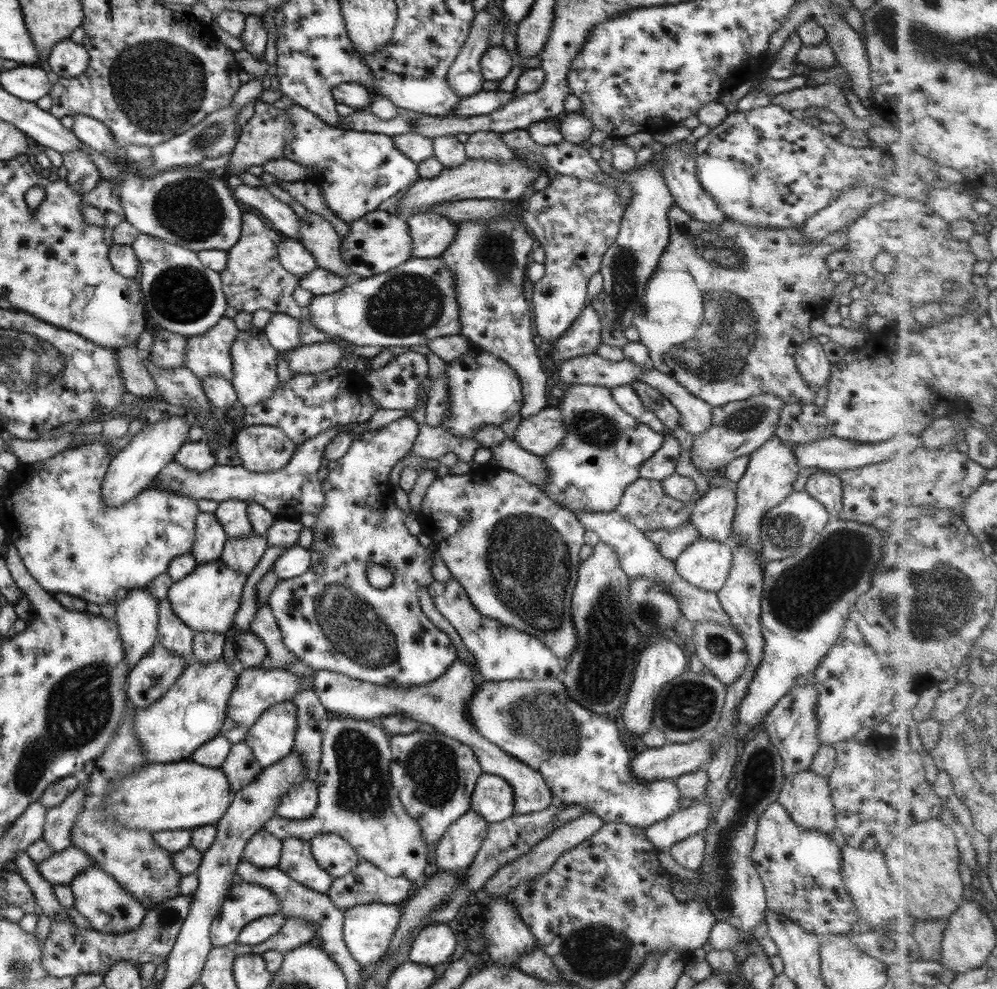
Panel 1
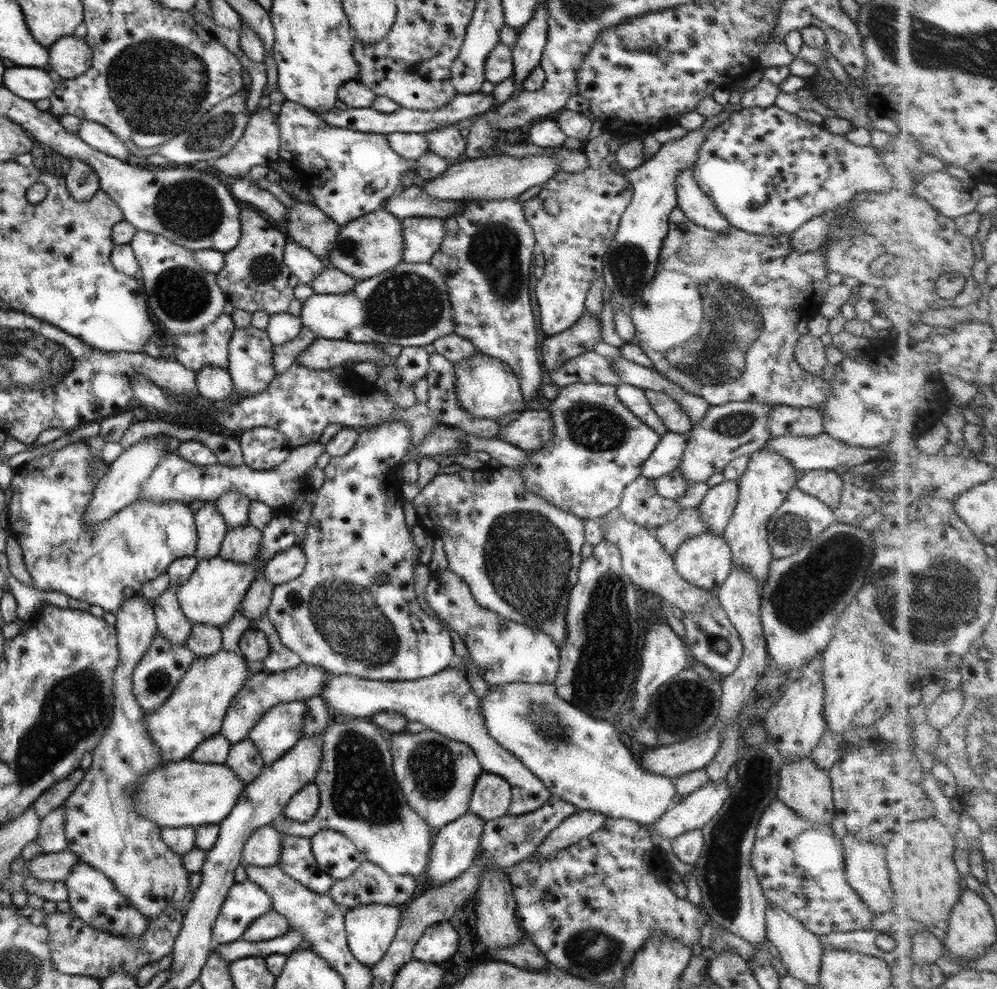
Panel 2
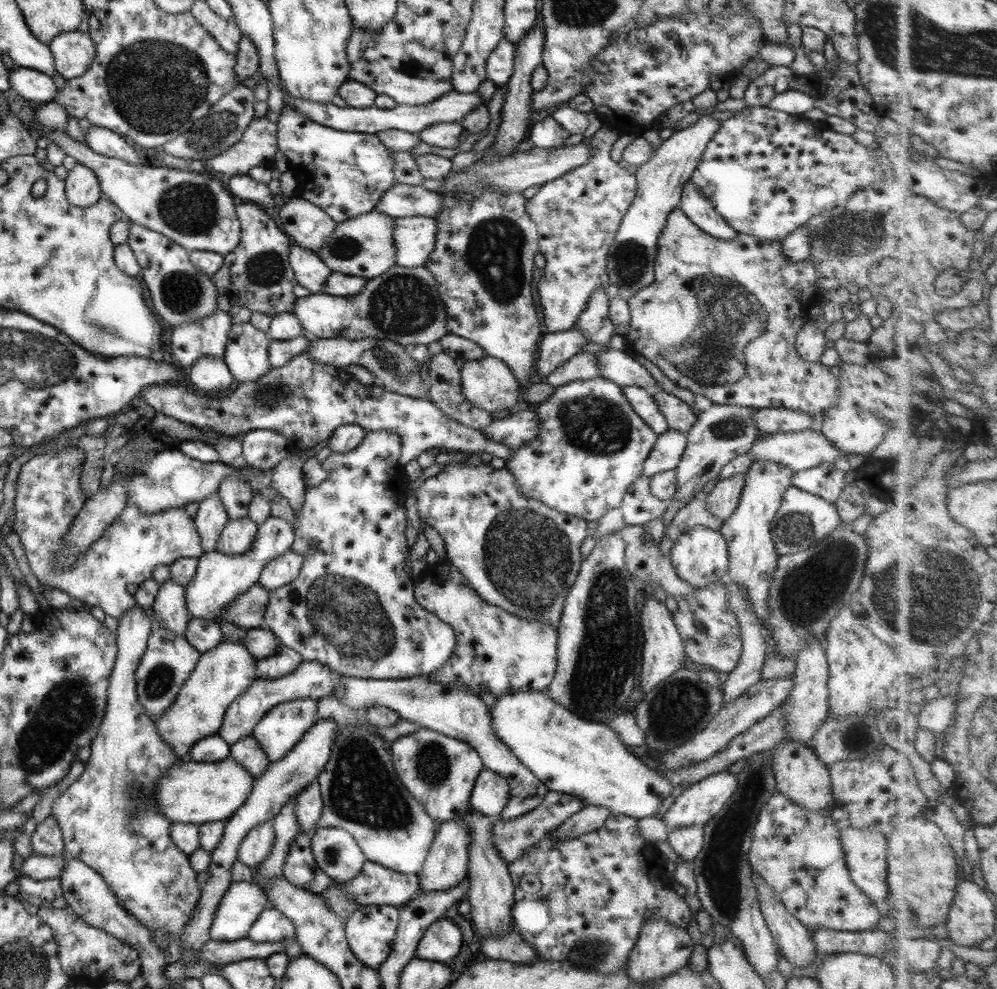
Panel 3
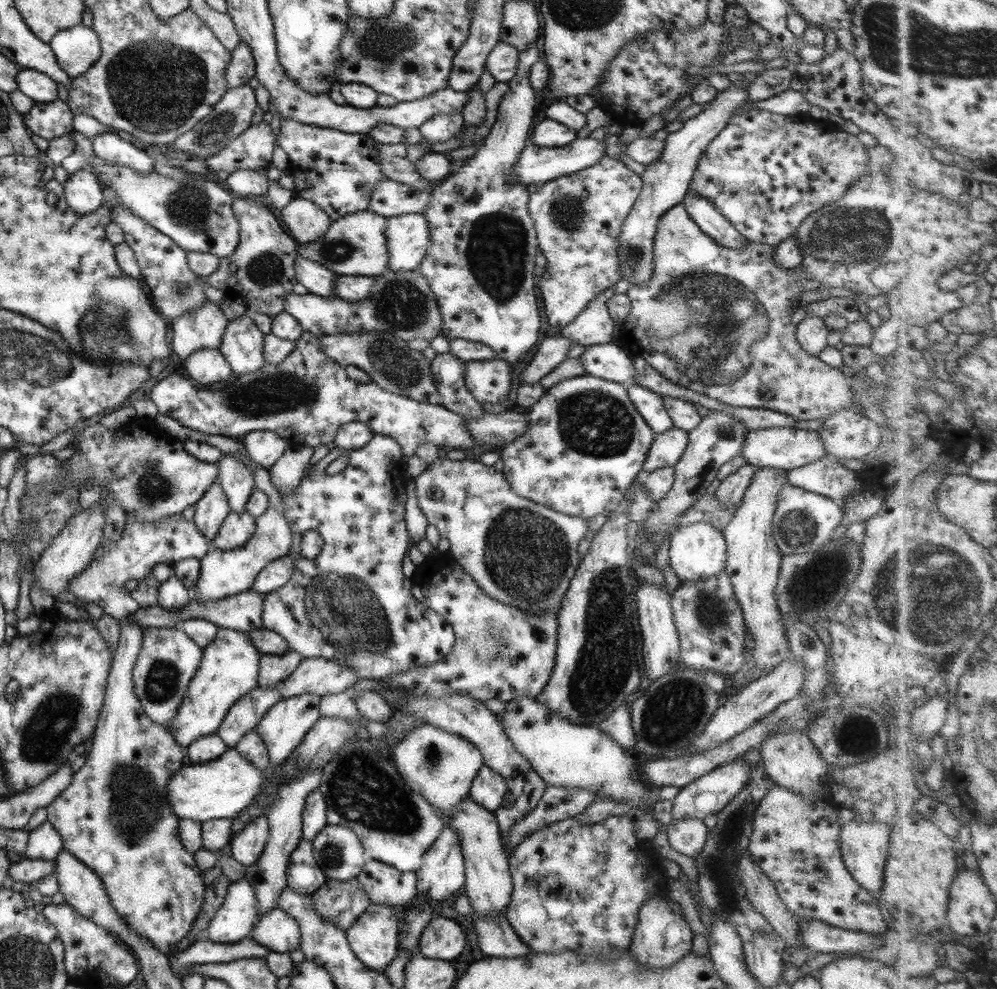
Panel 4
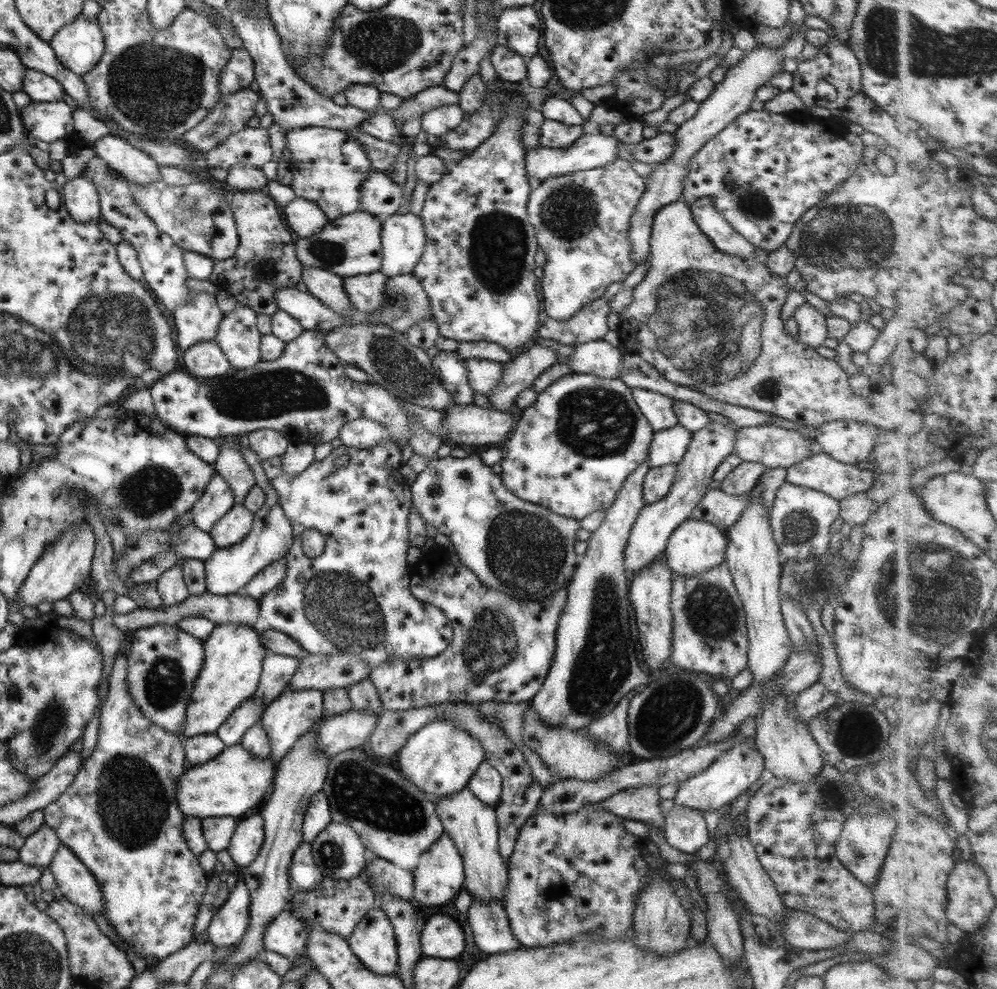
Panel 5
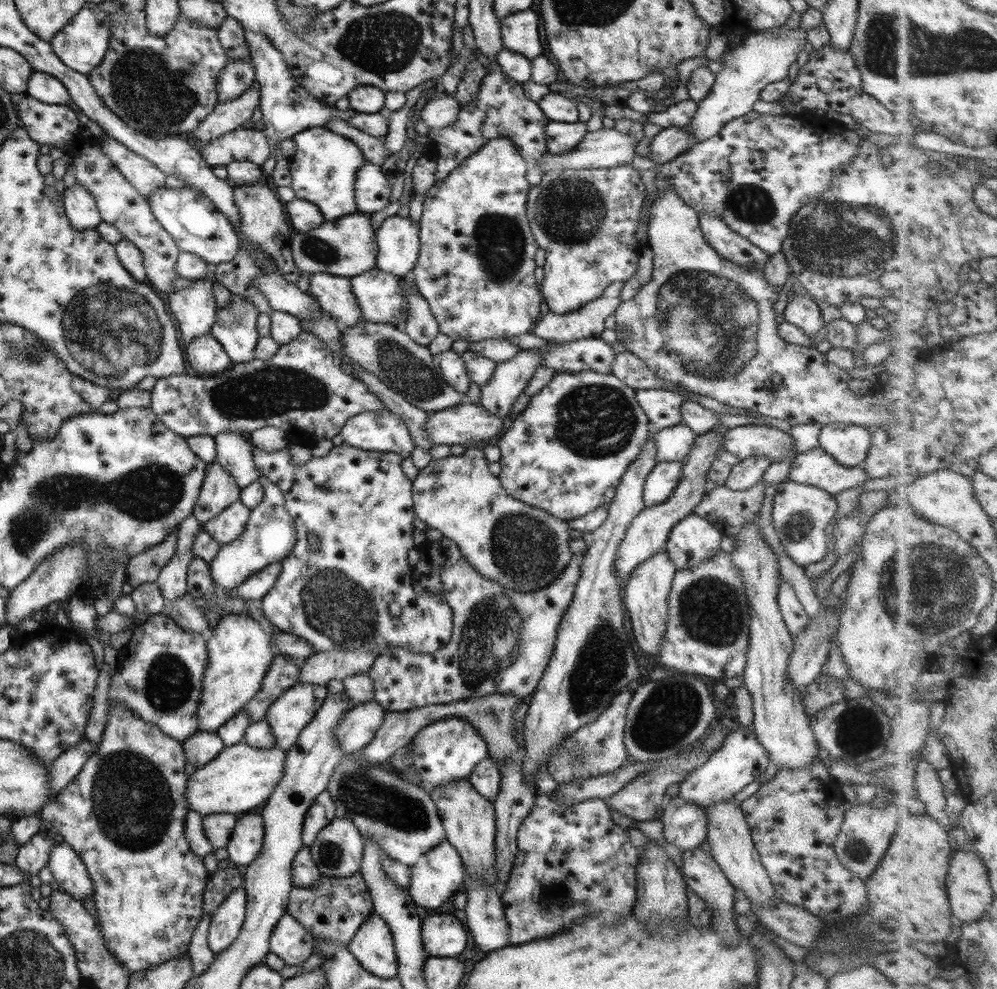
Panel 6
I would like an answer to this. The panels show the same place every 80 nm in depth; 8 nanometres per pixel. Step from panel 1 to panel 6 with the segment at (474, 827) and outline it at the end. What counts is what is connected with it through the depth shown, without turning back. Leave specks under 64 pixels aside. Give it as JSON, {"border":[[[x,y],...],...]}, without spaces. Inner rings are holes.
{"border":[[[446,840],[424,852],[410,867],[410,873],[408,896],[415,905],[423,906],[423,908],[440,908],[455,894],[462,891],[464,885],[464,868],[460,856]]]}

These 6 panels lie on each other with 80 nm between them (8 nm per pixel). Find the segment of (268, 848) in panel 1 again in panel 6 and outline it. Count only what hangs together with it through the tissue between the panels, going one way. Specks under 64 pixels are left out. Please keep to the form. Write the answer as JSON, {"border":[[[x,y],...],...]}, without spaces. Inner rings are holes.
{"border":[[[245,813],[239,815],[231,832],[229,842],[225,845],[228,858],[238,868],[246,867],[255,860],[261,850],[264,836],[261,816]]]}

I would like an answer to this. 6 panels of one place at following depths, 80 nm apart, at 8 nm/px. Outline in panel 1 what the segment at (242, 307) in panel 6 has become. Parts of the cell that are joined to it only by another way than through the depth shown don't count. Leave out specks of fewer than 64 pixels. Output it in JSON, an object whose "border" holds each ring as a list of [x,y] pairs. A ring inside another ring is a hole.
{"border":[[[252,327],[247,331],[239,331],[233,345],[229,347],[229,352],[232,364],[230,383],[235,391],[237,402],[247,408],[251,404],[267,400],[278,383],[276,375],[278,353],[269,345],[262,330]]]}

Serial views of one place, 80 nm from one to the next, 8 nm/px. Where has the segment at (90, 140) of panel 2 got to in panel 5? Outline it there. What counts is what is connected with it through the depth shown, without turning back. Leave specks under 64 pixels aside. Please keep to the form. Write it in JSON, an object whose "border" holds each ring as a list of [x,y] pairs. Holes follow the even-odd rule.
{"border":[[[117,135],[98,138],[92,143],[92,150],[109,168],[133,184],[147,184],[161,178],[156,160]]]}

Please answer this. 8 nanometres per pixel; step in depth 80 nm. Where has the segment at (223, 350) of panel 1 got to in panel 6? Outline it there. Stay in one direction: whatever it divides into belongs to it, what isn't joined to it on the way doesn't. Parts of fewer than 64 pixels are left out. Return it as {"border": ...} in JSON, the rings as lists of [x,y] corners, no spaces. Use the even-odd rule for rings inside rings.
{"border":[[[204,277],[167,296],[167,308],[176,319],[175,324],[183,345],[189,345],[198,336],[210,334],[216,308],[212,284],[209,277]]]}

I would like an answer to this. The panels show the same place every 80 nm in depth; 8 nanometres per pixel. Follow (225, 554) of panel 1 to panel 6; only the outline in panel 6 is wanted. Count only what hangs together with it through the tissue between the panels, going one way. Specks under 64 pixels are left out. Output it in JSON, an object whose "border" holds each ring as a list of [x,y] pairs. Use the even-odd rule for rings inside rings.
{"border":[[[239,500],[230,504],[215,518],[208,520],[202,529],[220,545],[229,544],[241,536],[247,524],[249,513],[250,510],[245,508]]]}

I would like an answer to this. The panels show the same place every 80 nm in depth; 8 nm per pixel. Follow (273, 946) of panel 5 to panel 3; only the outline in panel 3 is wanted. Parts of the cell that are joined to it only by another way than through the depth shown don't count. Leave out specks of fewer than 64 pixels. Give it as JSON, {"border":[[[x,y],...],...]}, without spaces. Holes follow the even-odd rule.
{"border":[[[273,907],[263,909],[248,928],[247,938],[254,943],[276,943],[293,939],[291,921]]]}

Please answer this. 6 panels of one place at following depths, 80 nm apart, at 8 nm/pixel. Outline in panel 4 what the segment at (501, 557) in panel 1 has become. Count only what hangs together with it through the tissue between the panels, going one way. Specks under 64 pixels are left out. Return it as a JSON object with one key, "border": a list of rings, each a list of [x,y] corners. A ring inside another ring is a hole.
{"border":[[[437,457],[428,466],[426,471],[413,479],[418,507],[428,524],[435,526],[439,536],[449,542],[448,552],[453,561],[497,602],[533,616],[556,612],[578,569],[581,556],[577,552],[577,544],[588,530],[587,521],[580,516],[555,512],[519,496],[512,491],[502,474],[493,473],[490,467],[474,459],[457,461]]]}

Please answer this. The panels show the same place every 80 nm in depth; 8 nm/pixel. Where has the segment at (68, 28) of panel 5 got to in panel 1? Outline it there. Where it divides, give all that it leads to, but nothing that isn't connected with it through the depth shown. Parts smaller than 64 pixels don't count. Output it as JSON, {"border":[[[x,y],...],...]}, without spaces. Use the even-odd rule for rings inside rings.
{"border":[[[69,37],[52,46],[48,65],[57,77],[75,78],[88,67],[89,57],[81,44],[76,44]]]}

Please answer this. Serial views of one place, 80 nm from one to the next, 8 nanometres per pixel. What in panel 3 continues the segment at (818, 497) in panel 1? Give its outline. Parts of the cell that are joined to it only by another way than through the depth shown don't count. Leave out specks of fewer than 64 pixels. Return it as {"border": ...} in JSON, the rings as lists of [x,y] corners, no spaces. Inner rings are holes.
{"border":[[[823,463],[793,473],[791,484],[803,492],[820,496],[825,502],[834,504],[844,487],[844,474],[832,464]]]}

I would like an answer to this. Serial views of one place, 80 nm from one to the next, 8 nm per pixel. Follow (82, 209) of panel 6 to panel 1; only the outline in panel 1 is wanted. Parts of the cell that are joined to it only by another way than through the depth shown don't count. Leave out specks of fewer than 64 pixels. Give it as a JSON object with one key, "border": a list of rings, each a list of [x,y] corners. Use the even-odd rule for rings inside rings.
{"border":[[[71,149],[62,154],[62,165],[67,171],[66,183],[74,190],[90,191],[100,179],[99,171],[83,149]]]}

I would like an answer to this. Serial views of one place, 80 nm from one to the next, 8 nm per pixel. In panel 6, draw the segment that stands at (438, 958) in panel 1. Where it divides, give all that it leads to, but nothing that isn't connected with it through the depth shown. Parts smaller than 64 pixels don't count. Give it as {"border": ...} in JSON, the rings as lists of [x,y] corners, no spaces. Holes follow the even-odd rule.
{"border":[[[437,913],[421,920],[420,937],[429,957],[457,958],[467,944],[467,934],[461,922],[452,914]]]}

